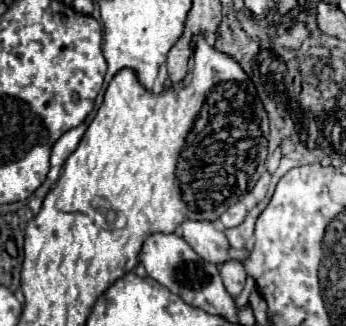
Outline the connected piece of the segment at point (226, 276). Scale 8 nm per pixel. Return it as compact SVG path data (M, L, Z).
M226 260L226 264L220 266L220 274L222 274L226 290L232 296L238 296L242 292L242 288L244 288L244 282L246 282L244 264L238 262L238 260Z

